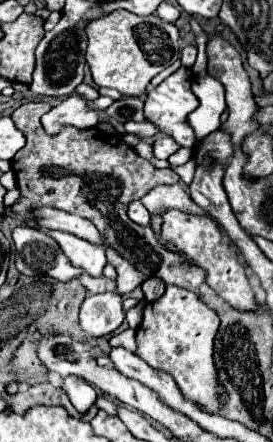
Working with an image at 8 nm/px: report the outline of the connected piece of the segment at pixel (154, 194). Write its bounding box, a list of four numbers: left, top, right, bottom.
[140,184,208,236]

